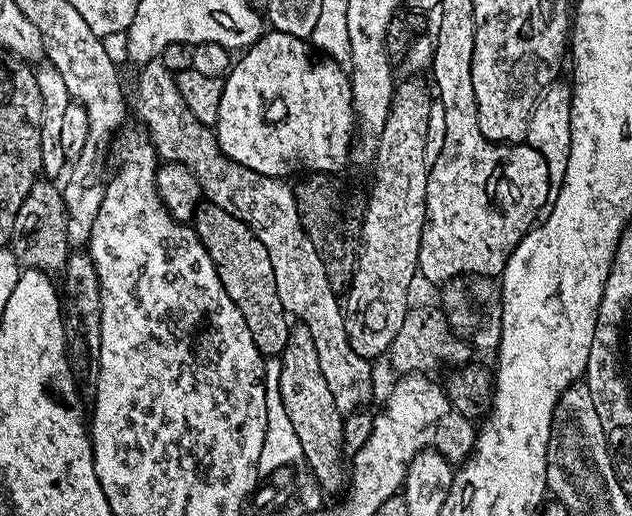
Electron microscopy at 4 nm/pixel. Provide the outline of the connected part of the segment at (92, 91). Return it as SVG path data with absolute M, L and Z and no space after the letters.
M84 24L81 28L48 28L41 32L41 37L45 43L45 56L48 63L53 64L55 70L59 70L59 74L63 74L63 82L67 82L70 97L76 103L81 104L83 110L87 110L89 139L83 146L83 154L79 154L79 158L72 161L71 167L64 177L64 180L66 180L65 184L63 183L61 193L65 203L66 236L69 239L69 243L73 246L85 246L88 245L91 238L91 226L95 226L95 217L99 215L99 206L101 205L101 193L103 191L101 148L107 147L108 144L110 147L114 143L115 133L122 127L121 122L125 114L125 96L121 93L121 76L117 73L117 68L113 65L113 60L109 57L108 50L105 49L106 41L102 37L95 35L91 30L91 26Z

